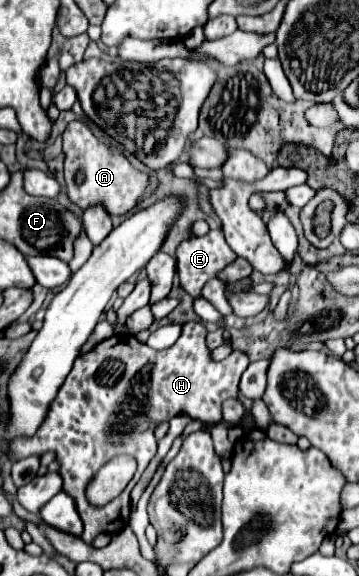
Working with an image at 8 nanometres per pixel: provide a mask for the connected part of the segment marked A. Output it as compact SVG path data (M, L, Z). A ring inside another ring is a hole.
M82 121L68 123L62 139L64 139L64 155L66 155L64 159L66 191L76 205L86 209L90 203L104 203L110 215L122 215L128 213L132 207L136 207L140 195L144 193L144 187L148 185L148 175L136 171L120 149L106 147L104 143L100 143ZM78 171L84 173L84 181L80 185L74 181Z

